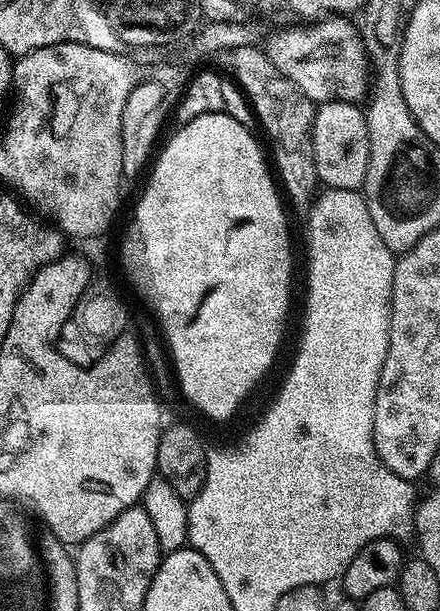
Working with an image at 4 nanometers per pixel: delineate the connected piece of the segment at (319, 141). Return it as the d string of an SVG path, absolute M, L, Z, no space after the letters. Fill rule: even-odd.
M323 102L313 121L313 155L318 179L331 190L360 191L369 163L369 137L365 111L351 102Z

